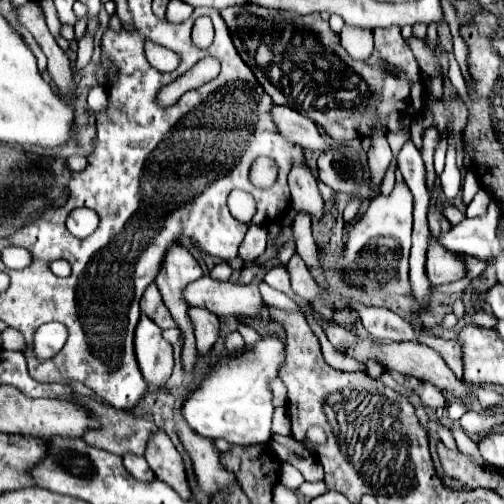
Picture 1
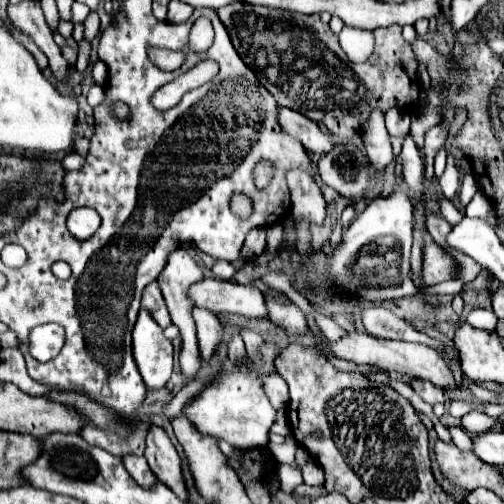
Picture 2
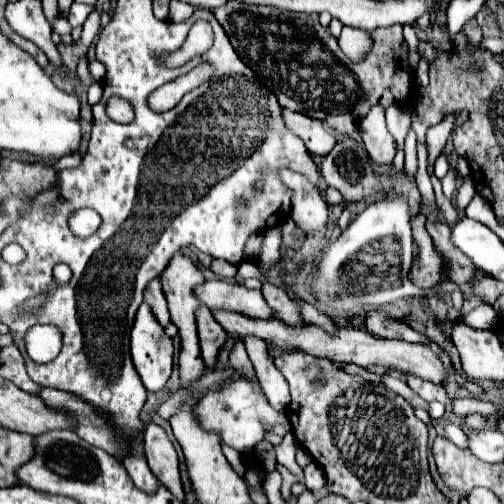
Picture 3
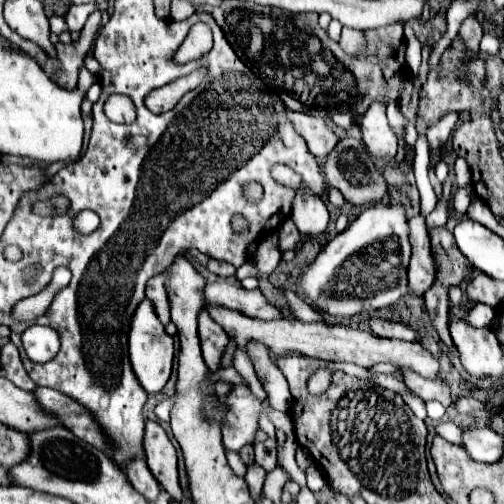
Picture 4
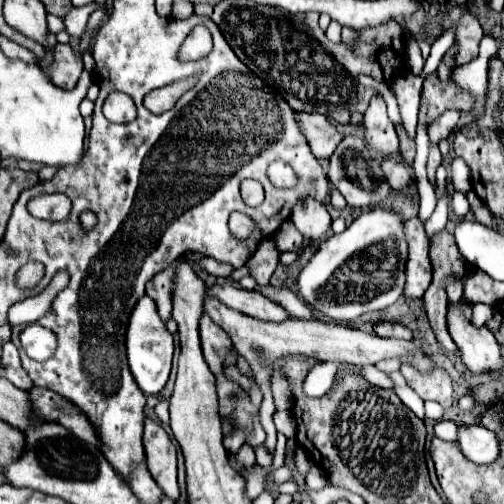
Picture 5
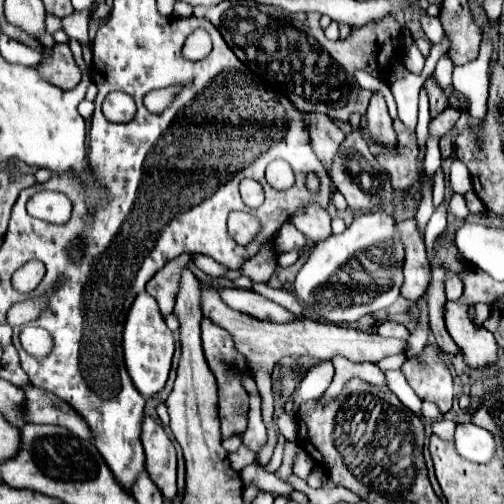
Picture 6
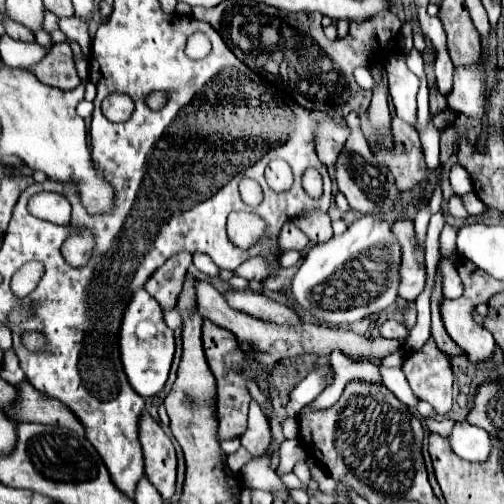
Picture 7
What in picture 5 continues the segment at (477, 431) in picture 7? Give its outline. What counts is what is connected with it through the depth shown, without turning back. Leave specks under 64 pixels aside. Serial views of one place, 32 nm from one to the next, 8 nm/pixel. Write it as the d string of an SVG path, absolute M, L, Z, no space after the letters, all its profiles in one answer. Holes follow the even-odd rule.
M458 426L458 440L460 452L476 464L490 464L498 456L498 440L494 432L482 426Z

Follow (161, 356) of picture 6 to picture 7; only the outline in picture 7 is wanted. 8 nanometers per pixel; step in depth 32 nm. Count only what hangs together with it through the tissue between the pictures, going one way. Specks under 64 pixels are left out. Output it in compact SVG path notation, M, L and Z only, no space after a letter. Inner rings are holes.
M138 288L132 294L128 306L124 308L118 332L118 348L124 374L134 392L138 392L144 398L162 392L174 358L174 330L170 330L164 324L160 304L156 304L156 298L152 298L144 288Z

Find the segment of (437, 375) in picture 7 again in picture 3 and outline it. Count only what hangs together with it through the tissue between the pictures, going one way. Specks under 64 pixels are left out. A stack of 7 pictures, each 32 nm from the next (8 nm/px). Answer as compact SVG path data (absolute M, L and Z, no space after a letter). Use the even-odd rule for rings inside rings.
M406 374L406 384L426 402L438 400L442 404L450 404L450 398L448 398L444 384L432 384L432 382L426 382L420 376L412 376L412 374Z

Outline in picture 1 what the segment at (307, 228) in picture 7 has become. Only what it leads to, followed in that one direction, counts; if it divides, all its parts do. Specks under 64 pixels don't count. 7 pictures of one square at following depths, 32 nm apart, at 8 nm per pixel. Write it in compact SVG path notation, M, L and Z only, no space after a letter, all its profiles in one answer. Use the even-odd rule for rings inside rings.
M296 164L288 174L288 186L292 192L292 208L300 214L306 212L312 220L322 220L324 216L324 200L318 192L318 182L310 168L304 164Z

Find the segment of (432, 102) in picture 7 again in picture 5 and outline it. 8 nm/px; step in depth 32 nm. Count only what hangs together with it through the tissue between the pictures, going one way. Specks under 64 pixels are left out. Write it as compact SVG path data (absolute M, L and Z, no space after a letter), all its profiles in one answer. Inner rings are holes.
M430 74L424 80L424 90L421 92L422 98L427 105L427 124L430 125L440 114L446 110L467 111L472 110L472 98L470 94L462 92L460 88L454 86L454 82L442 84L436 74Z

